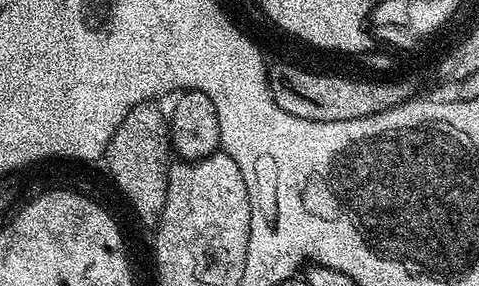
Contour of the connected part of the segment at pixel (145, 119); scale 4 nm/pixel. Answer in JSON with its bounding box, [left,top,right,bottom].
[104,102,172,226]

